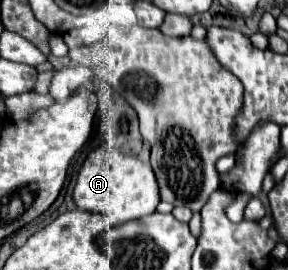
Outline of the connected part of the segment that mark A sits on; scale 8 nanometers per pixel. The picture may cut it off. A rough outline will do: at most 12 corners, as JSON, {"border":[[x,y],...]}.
{"border":[[101,146],[73,188],[77,208],[113,226],[153,214],[149,164]]}

